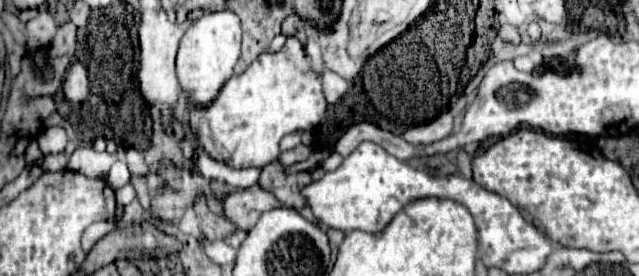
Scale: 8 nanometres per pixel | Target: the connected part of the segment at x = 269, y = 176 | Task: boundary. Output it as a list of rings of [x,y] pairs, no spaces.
[[[274,161],[262,169],[258,185],[264,191],[272,193],[284,207],[292,207],[292,209],[302,211],[306,207],[306,199],[302,197],[302,189],[310,181],[312,181],[312,177],[308,171],[284,175],[284,167],[278,161]]]

